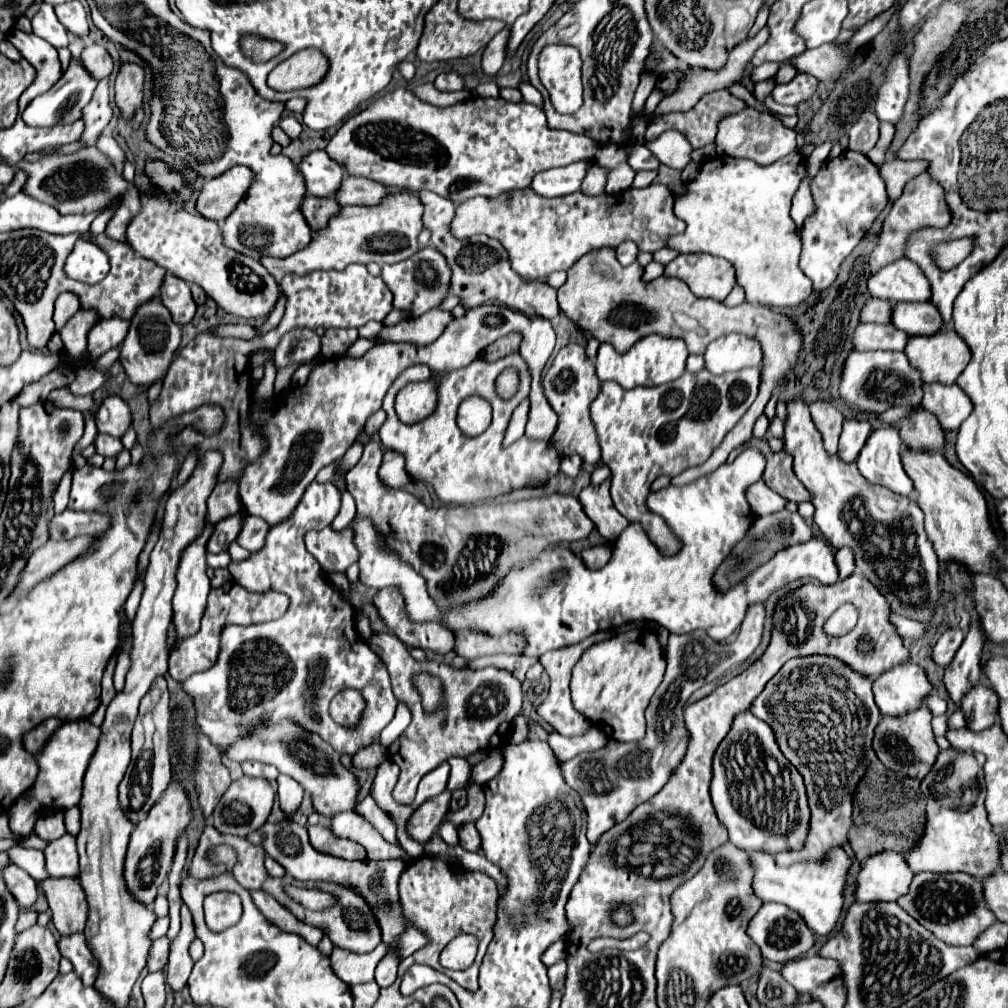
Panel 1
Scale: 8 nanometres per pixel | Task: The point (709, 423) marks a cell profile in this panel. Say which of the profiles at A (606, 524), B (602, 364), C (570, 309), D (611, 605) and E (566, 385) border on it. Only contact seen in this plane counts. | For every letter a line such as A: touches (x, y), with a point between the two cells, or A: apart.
A: touches (614, 506)
B: touches (641, 385)
C: touches (729, 431)
D: touches (666, 523)
E: touches (593, 423)

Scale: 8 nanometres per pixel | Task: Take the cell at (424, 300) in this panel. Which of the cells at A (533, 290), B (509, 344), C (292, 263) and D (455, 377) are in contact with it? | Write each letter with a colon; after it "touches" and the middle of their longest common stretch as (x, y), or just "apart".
A: touches (445, 262)
B: apart
C: touches (402, 260)
D: apart

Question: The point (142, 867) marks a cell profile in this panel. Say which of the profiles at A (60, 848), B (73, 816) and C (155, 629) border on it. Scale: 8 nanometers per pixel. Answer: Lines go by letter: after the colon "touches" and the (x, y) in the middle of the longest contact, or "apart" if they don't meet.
A: apart
B: apart
C: touches (124, 868)

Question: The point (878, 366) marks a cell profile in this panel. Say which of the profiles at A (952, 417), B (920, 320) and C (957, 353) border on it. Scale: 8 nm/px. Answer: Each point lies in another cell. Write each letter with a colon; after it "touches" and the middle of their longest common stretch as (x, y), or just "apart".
A: touches (922, 394)
B: apart
C: touches (914, 366)

